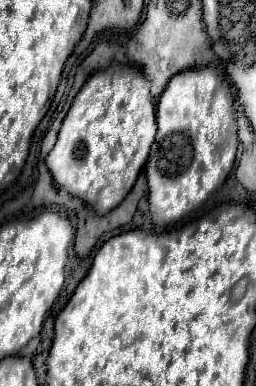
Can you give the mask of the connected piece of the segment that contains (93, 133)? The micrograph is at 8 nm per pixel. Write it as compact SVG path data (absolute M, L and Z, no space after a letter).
M112 63L110 67L90 75L84 87L74 97L72 107L62 121L58 141L50 155L46 157L46 165L60 189L92 205L92 209L98 215L104 215L112 211L130 193L140 169L148 159L154 135L156 135L156 107L150 95L148 79L144 79L144 73L138 67L132 65L124 67Z

